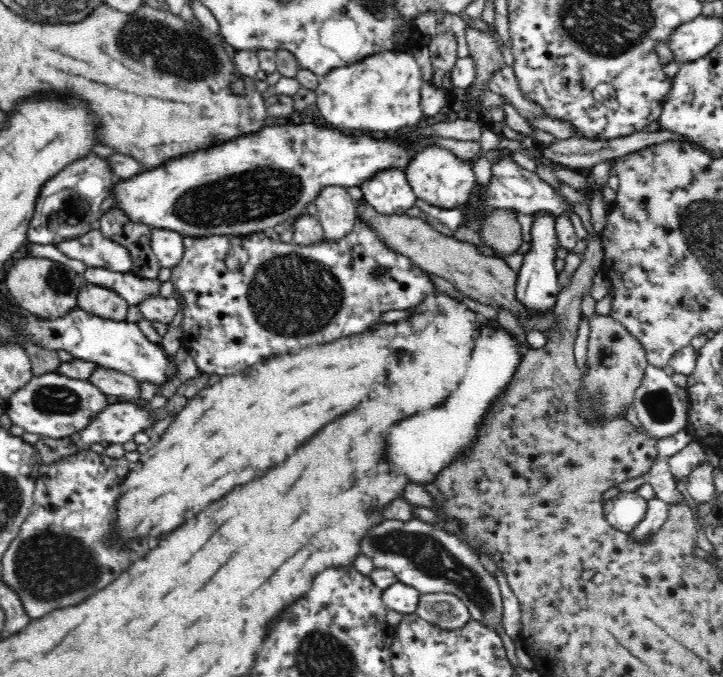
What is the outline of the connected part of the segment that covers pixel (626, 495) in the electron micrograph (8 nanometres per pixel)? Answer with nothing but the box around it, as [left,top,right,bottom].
[604,491,648,532]

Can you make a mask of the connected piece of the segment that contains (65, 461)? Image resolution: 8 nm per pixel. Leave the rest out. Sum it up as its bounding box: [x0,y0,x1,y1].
[1,448,158,616]

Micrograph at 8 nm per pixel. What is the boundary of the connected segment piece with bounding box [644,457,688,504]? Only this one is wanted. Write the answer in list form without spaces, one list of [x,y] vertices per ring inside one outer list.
[[[658,458],[655,466],[650,469],[648,474],[644,475],[644,479],[648,479],[648,484],[654,487],[656,496],[660,500],[668,504],[688,504],[686,496],[676,486],[666,458]]]

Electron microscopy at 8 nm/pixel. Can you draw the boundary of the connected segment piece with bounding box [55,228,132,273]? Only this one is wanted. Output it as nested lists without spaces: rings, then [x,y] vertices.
[[[98,228],[75,239],[55,244],[60,253],[82,261],[87,268],[103,268],[108,272],[129,272],[132,259],[124,247],[108,240]]]

